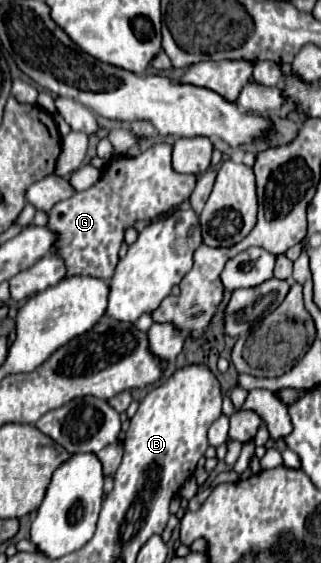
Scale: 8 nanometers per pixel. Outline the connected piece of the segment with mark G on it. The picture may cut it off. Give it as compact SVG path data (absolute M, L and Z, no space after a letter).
M153 144L139 156L113 156L101 178L87 190L61 200L47 212L47 228L57 234L55 248L67 264L69 276L93 276L111 280L119 262L119 248L127 228L137 220L157 220L179 208L197 184L195 174L179 174L171 166L171 144Z

